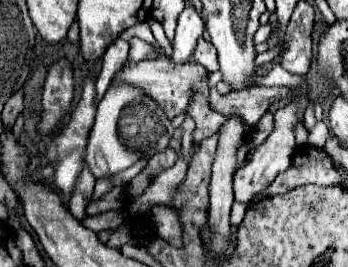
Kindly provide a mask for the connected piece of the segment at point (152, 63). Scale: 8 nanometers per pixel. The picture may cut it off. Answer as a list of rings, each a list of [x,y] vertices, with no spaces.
[[[154,46],[156,49],[156,56],[153,59],[142,59],[138,63],[132,63],[128,61],[124,65],[124,69],[114,77],[112,83],[134,83],[138,85],[140,89],[144,89],[148,95],[152,95],[158,105],[166,111],[168,119],[180,115],[180,113],[186,113],[188,107],[190,107],[190,101],[194,97],[194,85],[202,79],[208,79],[210,71],[198,63],[184,63],[184,65],[174,65],[166,59],[166,55],[162,53],[162,49],[158,46]]]

